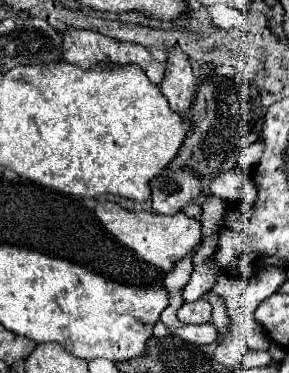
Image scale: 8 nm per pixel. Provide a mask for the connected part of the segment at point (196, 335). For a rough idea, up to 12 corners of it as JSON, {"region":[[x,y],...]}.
{"region":[[182,304],[162,312],[166,328],[190,344],[212,344],[218,330],[212,322],[182,324],[176,316]]}

